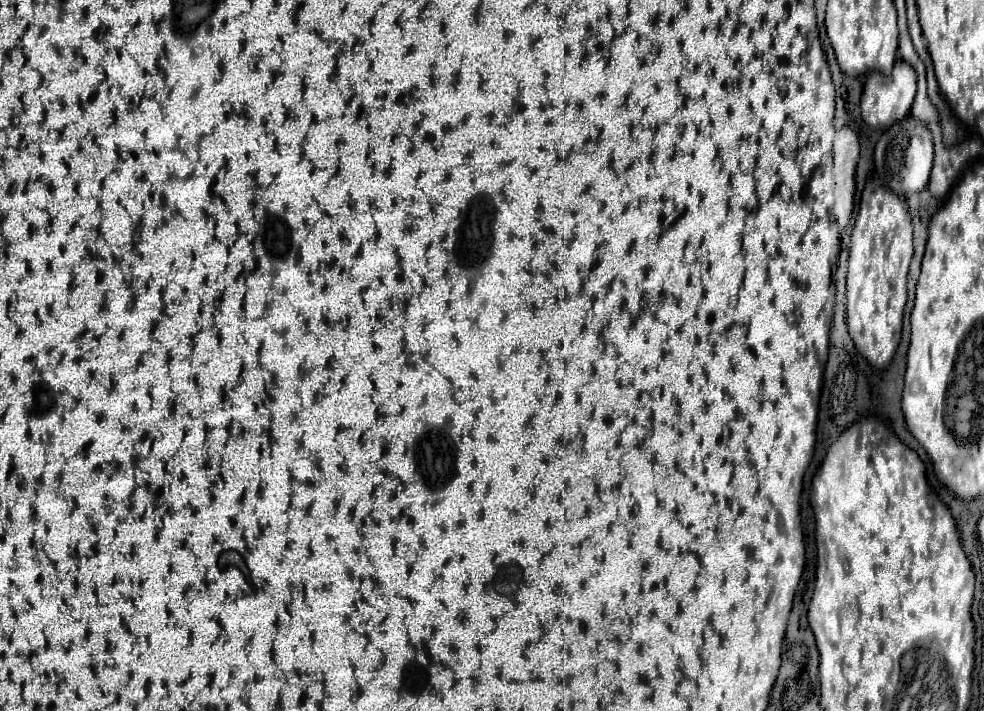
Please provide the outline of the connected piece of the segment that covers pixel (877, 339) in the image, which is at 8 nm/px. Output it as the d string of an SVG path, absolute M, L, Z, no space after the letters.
M869 181L861 205L859 215L855 219L855 227L851 233L851 249L849 249L849 267L847 267L847 329L857 351L869 361L869 365L877 371L889 367L895 349L901 341L901 325L903 325L903 309L907 303L907 273L913 257L913 227L911 217L905 205L905 199L893 195L879 181Z

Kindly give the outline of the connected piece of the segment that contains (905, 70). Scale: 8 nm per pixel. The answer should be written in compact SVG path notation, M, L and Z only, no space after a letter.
M899 61L893 67L893 73L889 75L891 81L883 81L883 79L885 79L885 75L871 73L867 77L867 83L865 83L865 89L863 89L863 95L861 95L861 105L859 105L861 117L873 129L889 127L889 125L895 125L901 119L905 119L909 115L909 109L911 109L915 93L917 93L917 75L915 75L913 67L907 65L905 61Z

